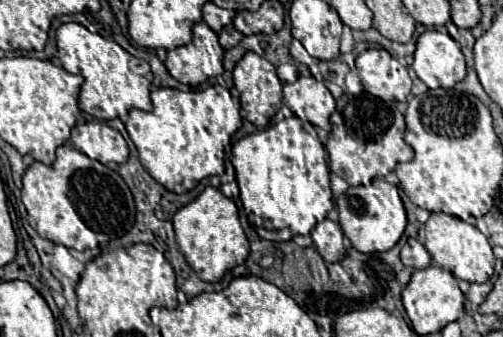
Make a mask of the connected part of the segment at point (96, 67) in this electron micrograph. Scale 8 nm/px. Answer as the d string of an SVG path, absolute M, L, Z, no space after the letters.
M65 23L57 29L57 57L65 71L73 75L83 75L85 83L81 85L79 107L103 121L125 115L129 109L137 107L141 111L151 111L149 87L153 73L147 61L133 57L115 41L107 41L97 33L87 31L79 23Z

